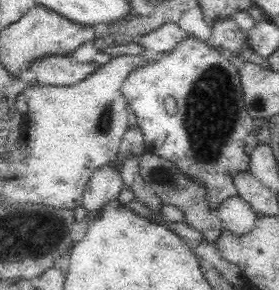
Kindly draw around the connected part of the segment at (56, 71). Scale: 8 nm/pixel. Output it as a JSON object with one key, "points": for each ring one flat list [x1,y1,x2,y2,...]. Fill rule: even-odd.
{"points":[[68,54,41,57,41,59,33,61,27,70,37,74,37,80,41,84,70,87,87,79,87,75,91,75,99,67,95,62,77,62,72,54]]}

